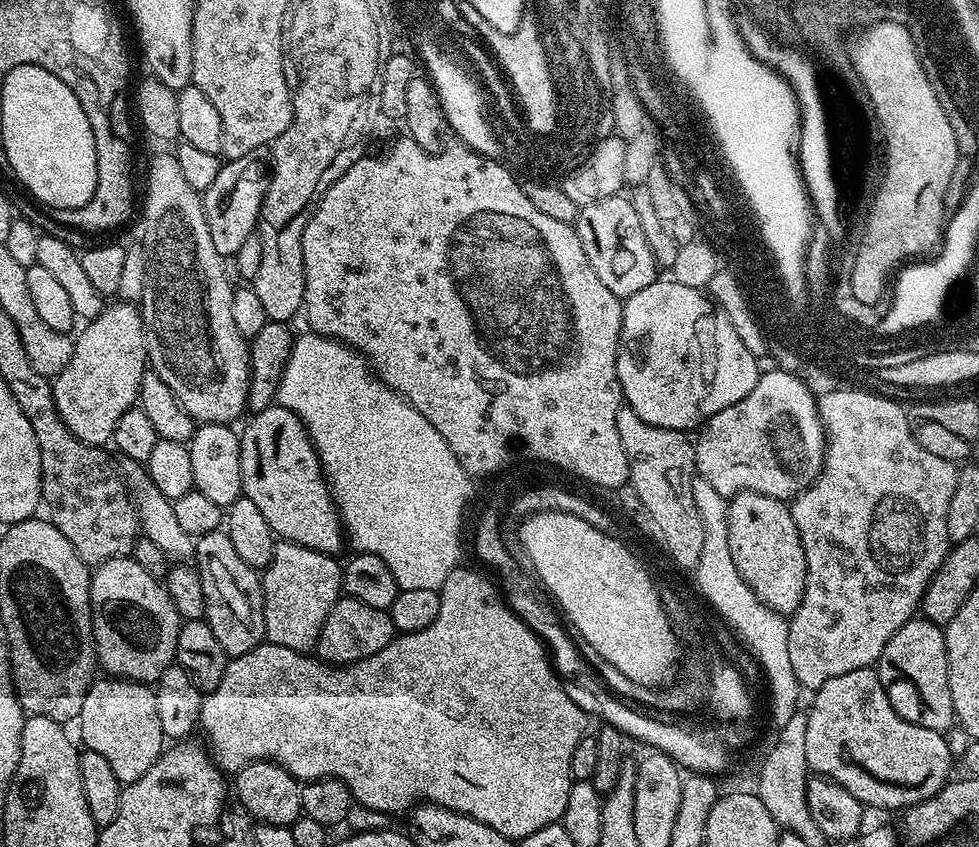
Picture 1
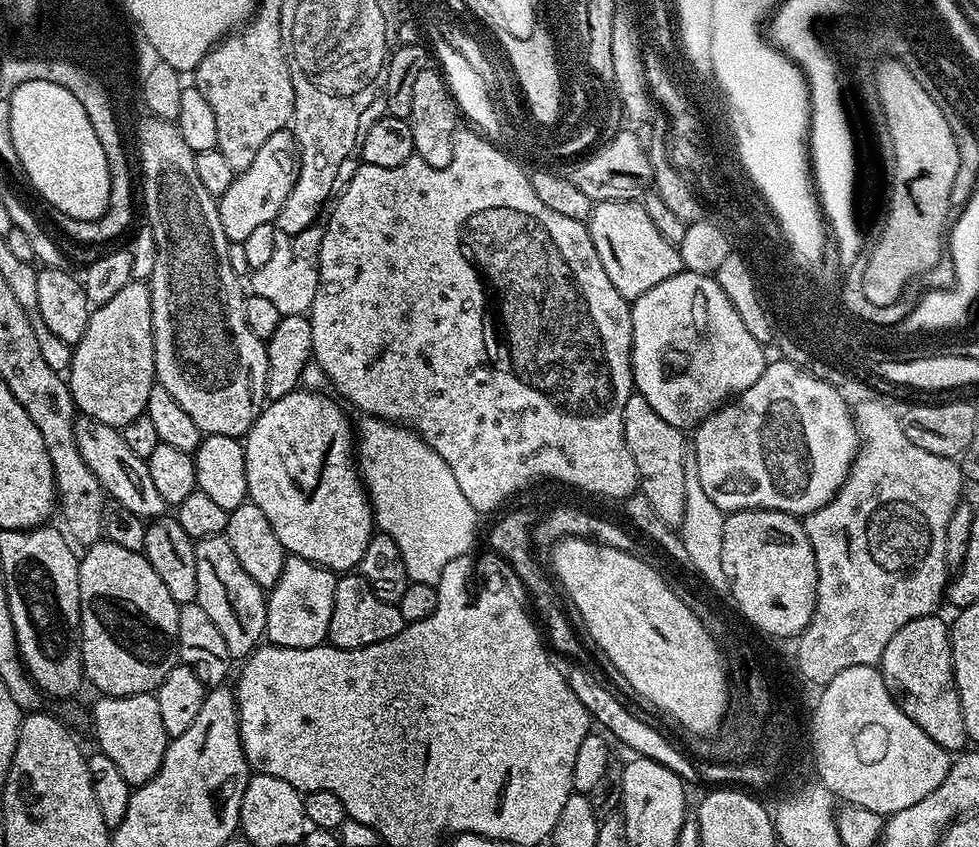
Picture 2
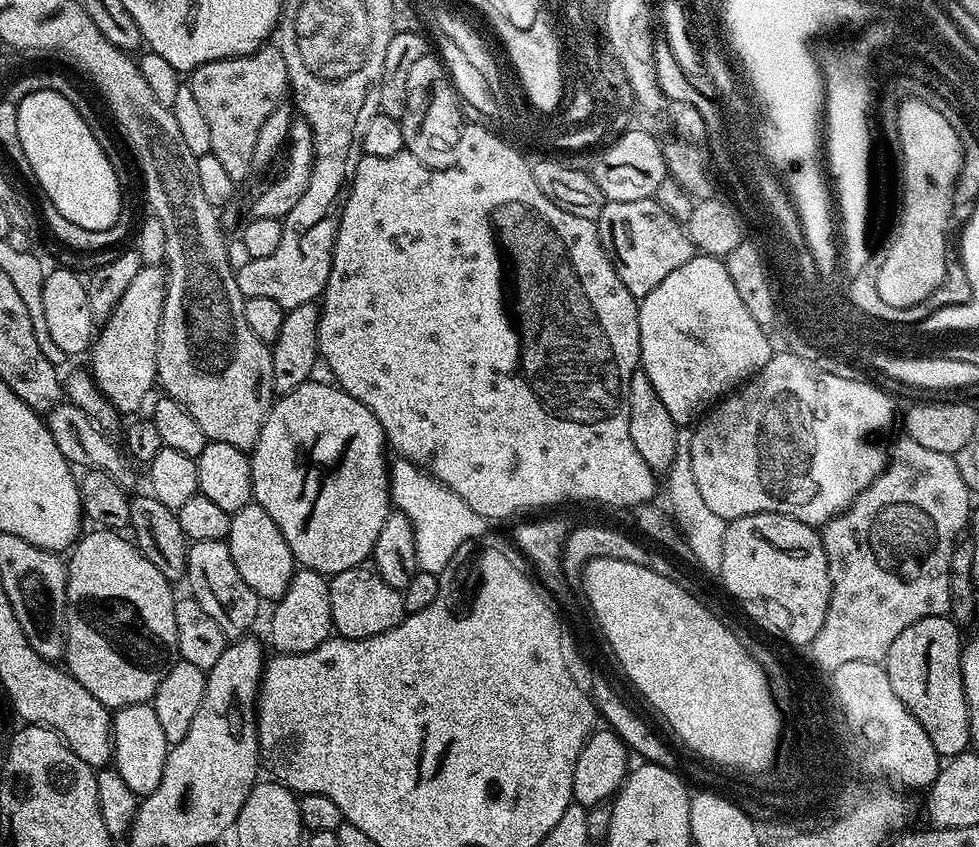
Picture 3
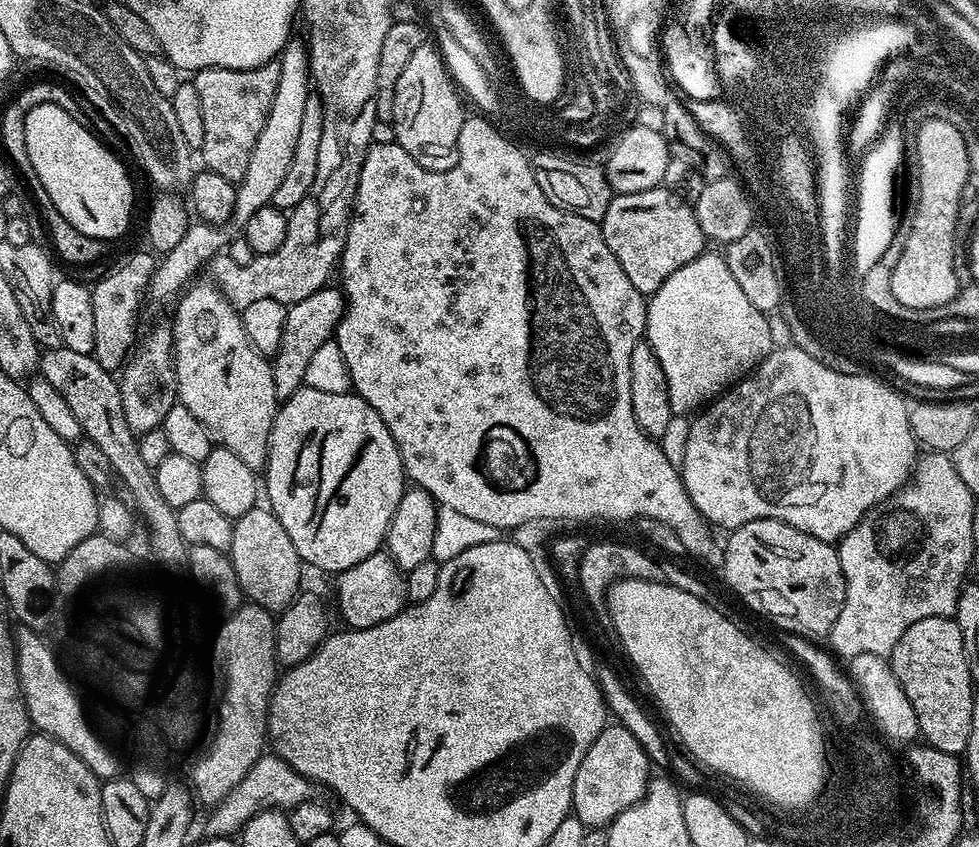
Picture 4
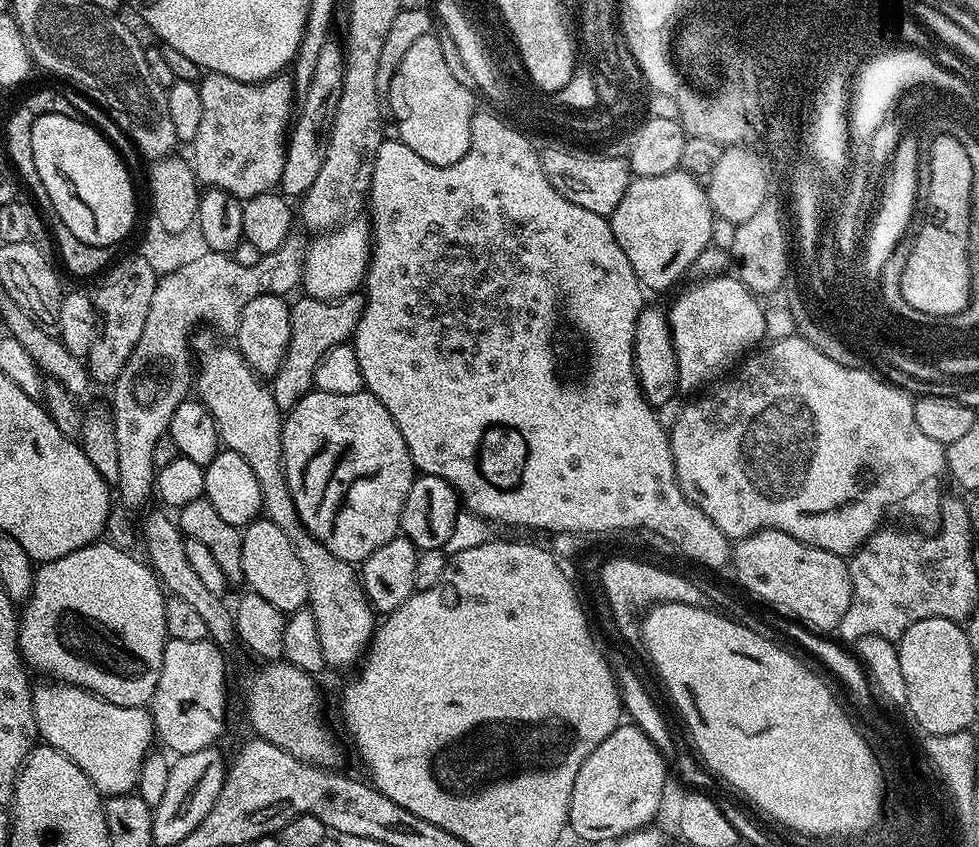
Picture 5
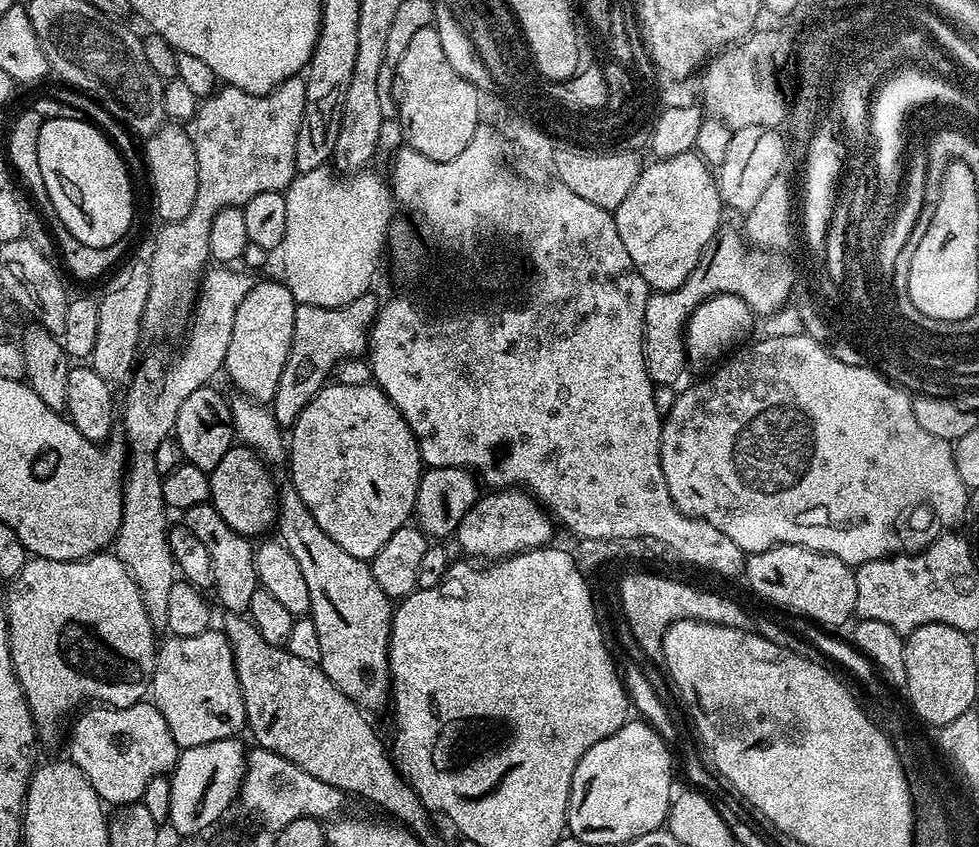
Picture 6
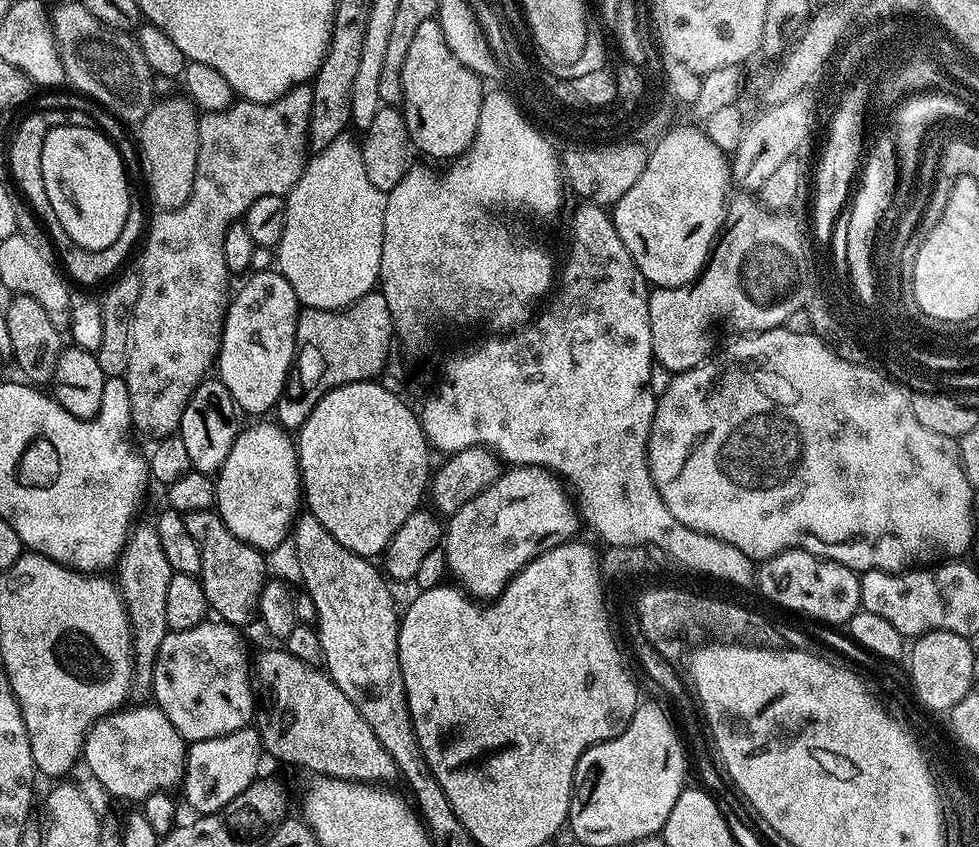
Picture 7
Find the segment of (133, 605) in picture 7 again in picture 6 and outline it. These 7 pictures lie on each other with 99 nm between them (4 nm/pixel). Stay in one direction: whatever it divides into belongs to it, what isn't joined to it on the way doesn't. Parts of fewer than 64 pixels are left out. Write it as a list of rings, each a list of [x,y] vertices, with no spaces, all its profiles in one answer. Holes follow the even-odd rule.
[[[212,266],[205,271],[190,312],[192,325],[188,328],[184,349],[173,356],[160,348],[153,352],[145,351],[126,384],[128,393],[124,396],[123,437],[127,448],[126,483],[122,522],[114,541],[114,554],[134,578],[142,594],[146,614],[156,630],[164,628],[170,586],[176,584],[178,569],[168,545],[170,519],[162,498],[162,474],[158,466],[154,466],[154,450],[158,450],[162,441],[173,435],[182,402],[186,402],[194,390],[205,387],[216,371],[219,373],[223,369],[226,350],[230,350],[230,334],[234,334],[234,314],[238,314],[242,298],[250,294],[254,283],[247,271],[236,270],[232,266]]]

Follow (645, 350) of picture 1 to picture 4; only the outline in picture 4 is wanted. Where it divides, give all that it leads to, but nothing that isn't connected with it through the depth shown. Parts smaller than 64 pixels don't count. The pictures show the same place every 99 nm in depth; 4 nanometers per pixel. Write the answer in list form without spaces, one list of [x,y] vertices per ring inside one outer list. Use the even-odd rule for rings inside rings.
[[[711,250],[674,270],[659,290],[651,293],[644,334],[658,358],[658,366],[662,366],[662,374],[666,374],[670,406],[676,414],[692,414],[703,409],[717,396],[727,392],[736,381],[744,379],[774,350],[770,342],[768,316],[758,311],[750,303],[750,298],[742,294],[742,286],[734,282],[734,274],[730,274],[723,255],[716,253],[715,256]]]

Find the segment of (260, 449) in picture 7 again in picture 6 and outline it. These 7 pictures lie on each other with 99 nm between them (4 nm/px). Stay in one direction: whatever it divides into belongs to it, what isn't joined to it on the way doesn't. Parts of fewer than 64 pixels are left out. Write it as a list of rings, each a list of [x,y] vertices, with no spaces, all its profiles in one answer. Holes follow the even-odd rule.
[[[233,446],[218,462],[218,466],[210,473],[212,494],[210,502],[226,518],[226,522],[241,536],[256,538],[259,532],[273,527],[278,515],[278,484],[272,481],[272,476],[267,472],[265,461],[250,448]]]

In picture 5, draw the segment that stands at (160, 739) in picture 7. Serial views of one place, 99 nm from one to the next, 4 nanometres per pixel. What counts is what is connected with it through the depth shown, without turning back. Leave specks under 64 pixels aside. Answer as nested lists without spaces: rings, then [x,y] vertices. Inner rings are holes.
[[[44,683],[48,684],[36,684],[32,688],[34,722],[39,739],[47,747],[66,754],[66,758],[90,778],[101,797],[129,795],[140,777],[142,762],[154,744],[151,711],[147,707],[127,708],[111,704],[70,684]]]

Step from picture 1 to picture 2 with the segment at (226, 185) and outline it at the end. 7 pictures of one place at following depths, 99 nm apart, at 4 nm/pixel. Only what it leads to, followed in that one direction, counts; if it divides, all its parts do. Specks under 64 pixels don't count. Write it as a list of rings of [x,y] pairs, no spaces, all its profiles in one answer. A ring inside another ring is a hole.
[[[291,127],[270,134],[270,138],[266,138],[266,142],[258,149],[254,162],[250,162],[246,170],[237,172],[227,187],[226,194],[218,198],[216,209],[222,218],[222,230],[228,241],[243,244],[256,227],[275,221],[282,206],[286,206],[286,198],[294,186],[299,169],[300,153],[296,146],[296,135]]]

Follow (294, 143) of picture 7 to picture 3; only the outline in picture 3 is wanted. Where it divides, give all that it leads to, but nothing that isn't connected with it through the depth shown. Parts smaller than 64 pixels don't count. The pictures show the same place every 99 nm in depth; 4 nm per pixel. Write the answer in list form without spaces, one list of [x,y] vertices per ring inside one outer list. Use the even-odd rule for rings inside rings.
[[[261,46],[249,56],[211,60],[192,69],[190,85],[210,130],[210,155],[222,162],[232,180],[243,182],[254,172],[254,142],[258,142],[262,122],[270,118],[273,110],[281,107],[285,101],[284,94],[289,93],[286,58],[282,58],[279,48],[275,46]]]

